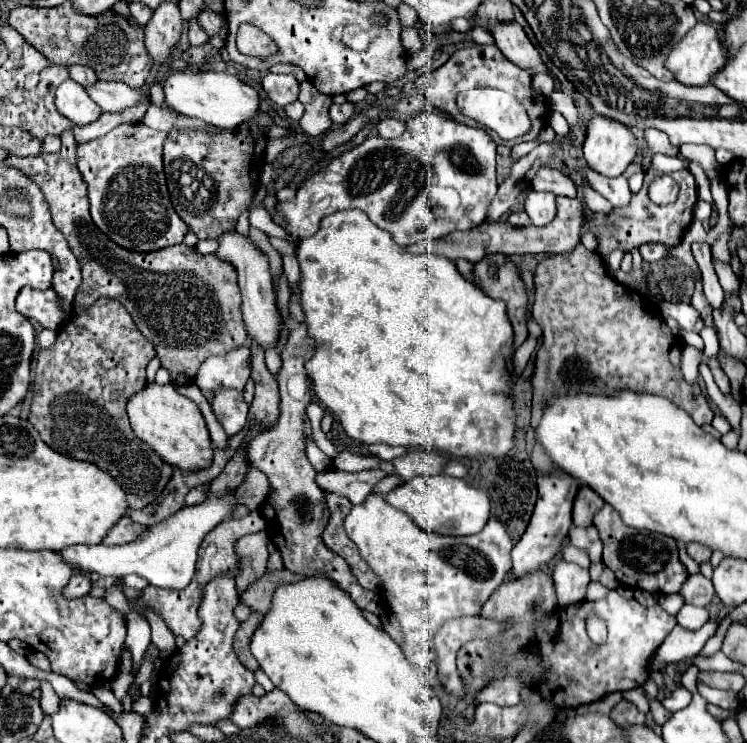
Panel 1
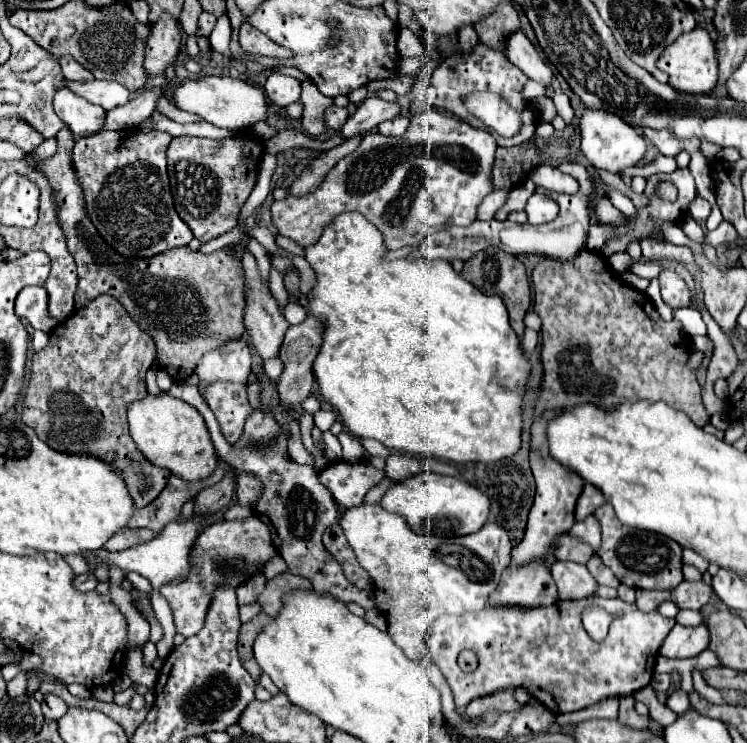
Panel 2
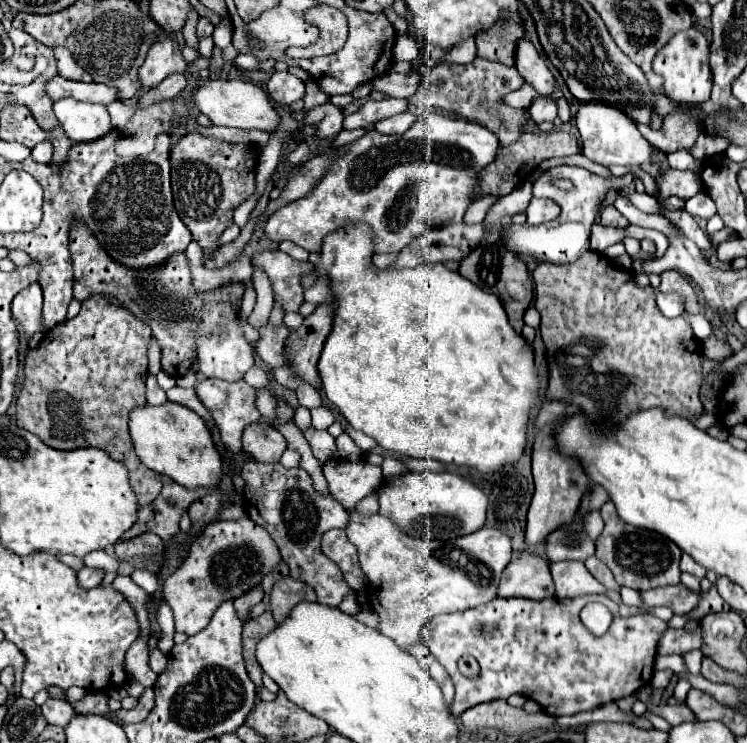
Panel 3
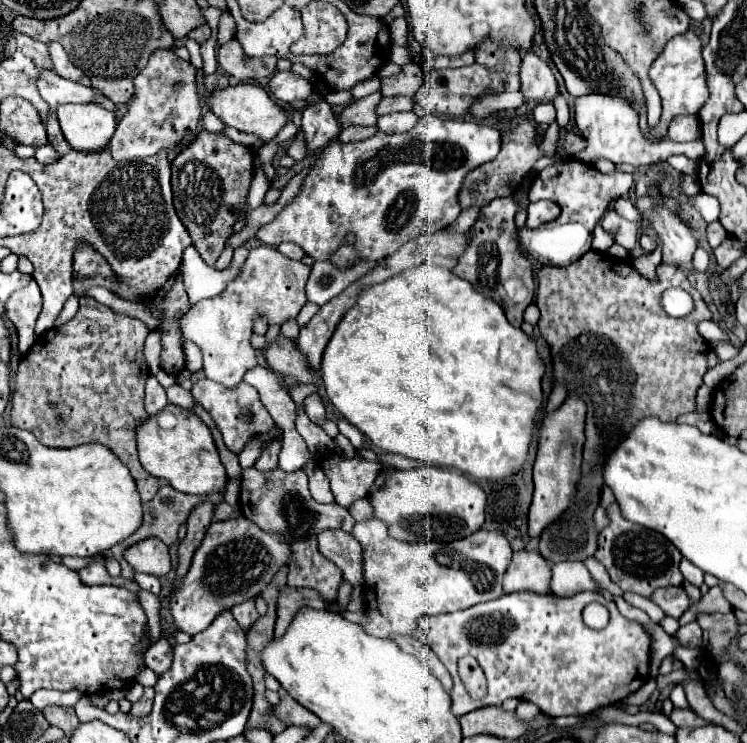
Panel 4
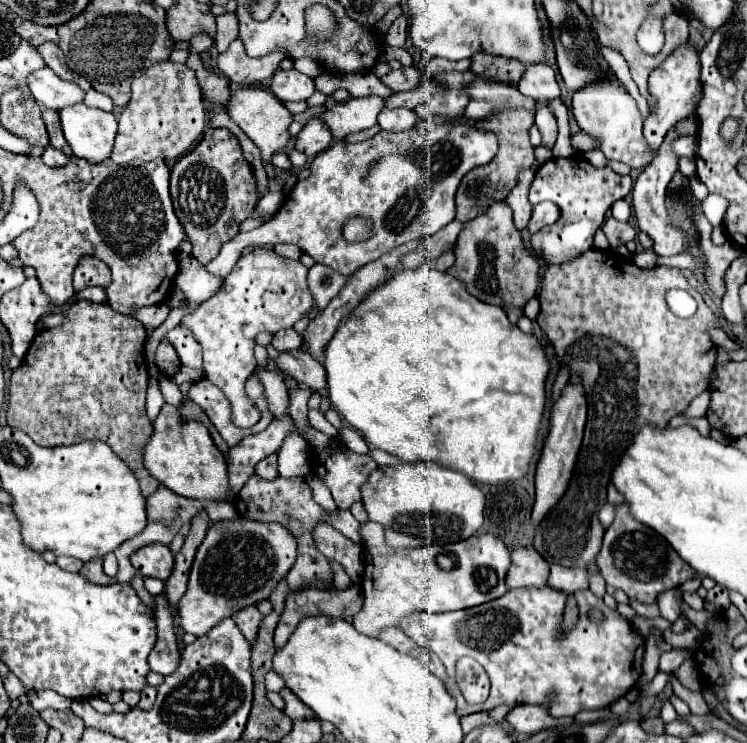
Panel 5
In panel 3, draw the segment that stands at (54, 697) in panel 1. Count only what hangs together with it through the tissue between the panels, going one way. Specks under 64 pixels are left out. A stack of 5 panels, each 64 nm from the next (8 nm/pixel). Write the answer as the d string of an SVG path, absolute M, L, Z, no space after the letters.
M48 700L44 706L42 706L42 714L44 718L48 720L48 724L56 724L56 726L66 726L68 720L72 720L76 716L76 710L64 702L64 700Z

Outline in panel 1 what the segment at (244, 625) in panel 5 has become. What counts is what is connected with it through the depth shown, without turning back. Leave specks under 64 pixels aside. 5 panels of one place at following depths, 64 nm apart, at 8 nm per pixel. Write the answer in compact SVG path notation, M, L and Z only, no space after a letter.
M256 532L250 536L244 536L236 544L236 552L240 556L240 572L236 578L238 594L248 590L260 576L266 572L266 560L268 560L268 534Z

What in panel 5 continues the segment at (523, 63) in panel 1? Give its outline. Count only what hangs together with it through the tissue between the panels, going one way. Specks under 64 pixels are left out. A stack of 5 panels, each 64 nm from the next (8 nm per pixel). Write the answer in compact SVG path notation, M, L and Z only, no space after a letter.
M532 64L532 68L526 68L522 80L518 82L518 90L540 104L560 98L556 74L548 64Z

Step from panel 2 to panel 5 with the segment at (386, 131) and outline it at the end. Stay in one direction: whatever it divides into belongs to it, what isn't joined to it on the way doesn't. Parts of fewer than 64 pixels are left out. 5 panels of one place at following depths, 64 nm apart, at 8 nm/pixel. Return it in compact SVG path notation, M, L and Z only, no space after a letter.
M384 108L378 116L378 124L386 132L404 132L414 128L416 124L416 114L414 110L408 108Z

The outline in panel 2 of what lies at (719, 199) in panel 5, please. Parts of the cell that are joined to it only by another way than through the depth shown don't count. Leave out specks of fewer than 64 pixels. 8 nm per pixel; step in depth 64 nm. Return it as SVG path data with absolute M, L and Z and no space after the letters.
M696 196L696 198L692 200L692 204L688 206L688 214L690 214L696 222L706 220L706 218L710 216L710 210L712 210L710 202L708 202L706 198L700 198L700 196Z

